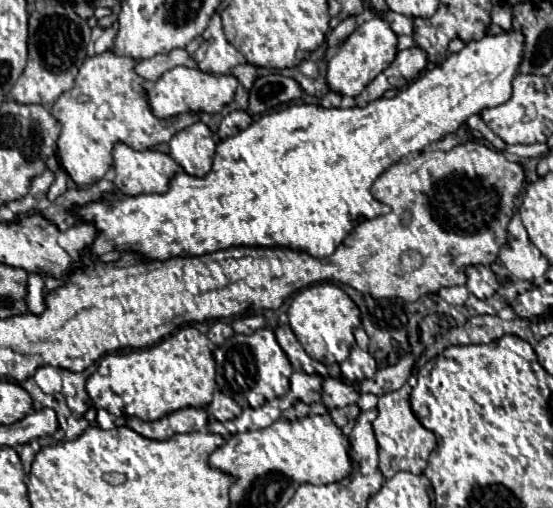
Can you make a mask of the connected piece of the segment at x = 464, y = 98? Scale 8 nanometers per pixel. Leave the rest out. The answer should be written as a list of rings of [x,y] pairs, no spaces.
[[[510,29],[504,31],[500,35],[484,35],[484,39],[480,41],[472,41],[466,43],[462,51],[458,53],[450,53],[448,59],[442,65],[436,65],[434,69],[426,71],[424,75],[420,75],[414,83],[410,83],[406,89],[402,89],[396,97],[392,99],[376,99],[372,103],[368,103],[366,107],[352,107],[352,109],[324,109],[322,105],[288,105],[280,111],[274,113],[266,113],[262,115],[258,121],[254,121],[248,129],[240,131],[238,135],[232,135],[228,139],[222,139],[216,145],[216,157],[212,163],[212,169],[208,175],[204,177],[194,177],[188,175],[184,171],[176,173],[170,179],[168,191],[166,193],[152,193],[152,195],[136,195],[136,197],[124,197],[118,193],[104,193],[102,199],[98,201],[90,201],[86,205],[76,205],[72,207],[72,215],[80,217],[84,223],[90,223],[96,227],[96,239],[90,245],[90,251],[104,261],[116,261],[120,259],[120,255],[124,251],[136,251],[140,255],[144,255],[144,259],[170,259],[170,257],[190,257],[190,255],[204,255],[204,253],[212,253],[212,251],[220,251],[220,249],[230,249],[230,247],[240,247],[240,245],[248,245],[248,247],[290,247],[290,249],[300,249],[300,251],[308,251],[312,257],[330,257],[334,253],[334,249],[344,241],[344,237],[350,233],[350,229],[360,221],[360,219],[372,219],[378,215],[384,215],[386,211],[390,211],[386,205],[378,203],[372,193],[370,187],[372,183],[394,163],[398,163],[402,157],[410,155],[410,153],[418,153],[424,147],[440,141],[442,137],[454,133],[460,125],[466,123],[466,119],[474,113],[480,113],[482,109],[488,107],[496,107],[500,103],[506,103],[512,97],[512,79],[514,73],[520,67],[520,59],[522,59],[522,51],[524,51],[524,35],[522,31]]]

